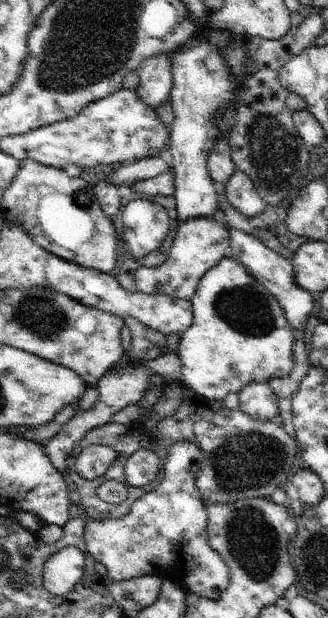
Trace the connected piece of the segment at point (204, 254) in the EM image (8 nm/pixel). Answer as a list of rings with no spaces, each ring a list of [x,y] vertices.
[[[197,217],[178,224],[178,231],[165,263],[150,268],[142,267],[136,273],[137,292],[155,295],[168,295],[172,298],[190,300],[203,279],[203,275],[217,267],[225,259],[229,249],[229,226],[217,223],[214,217]]]

